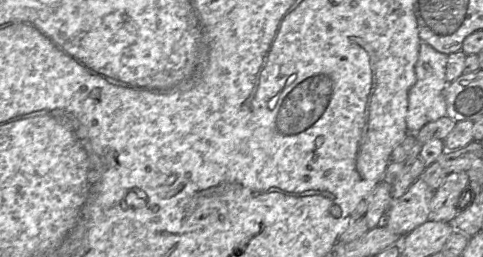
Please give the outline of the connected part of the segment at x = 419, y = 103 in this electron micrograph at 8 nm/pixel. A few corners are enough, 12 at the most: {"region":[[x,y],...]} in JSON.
{"region":[[421,40],[408,132],[447,116],[448,55]]}

